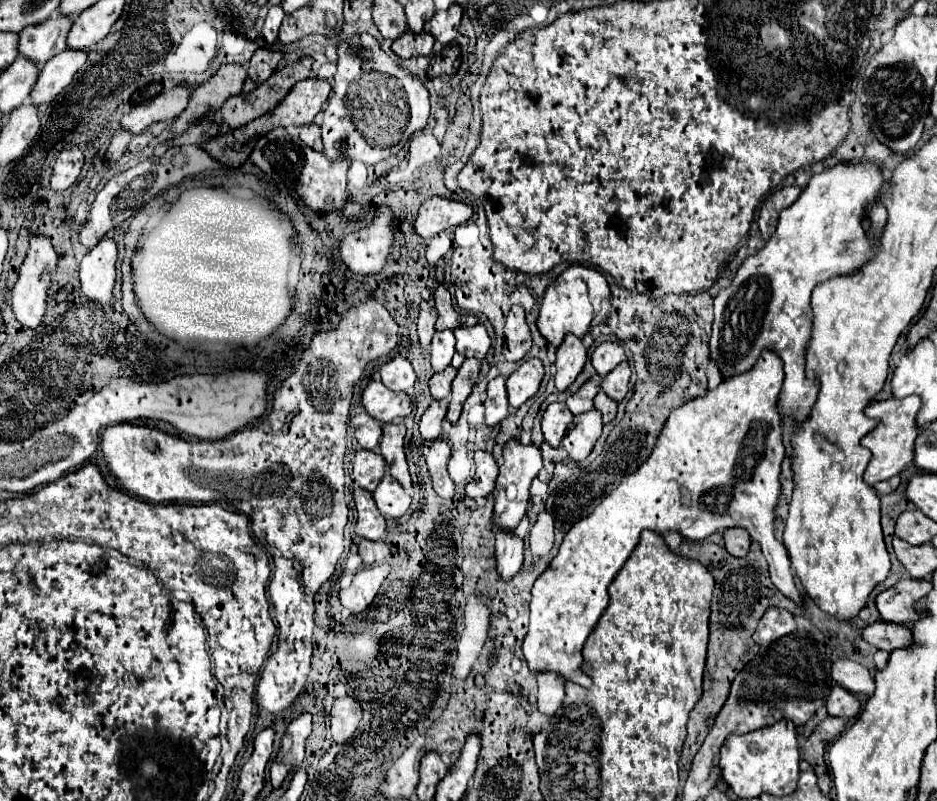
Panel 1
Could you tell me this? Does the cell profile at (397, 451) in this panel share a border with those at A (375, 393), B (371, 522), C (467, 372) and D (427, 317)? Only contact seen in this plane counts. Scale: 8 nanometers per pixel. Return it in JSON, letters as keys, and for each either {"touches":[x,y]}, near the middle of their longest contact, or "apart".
{"A":{"touches":[392,421]},"B":"apart","C":"apart","D":"apart"}

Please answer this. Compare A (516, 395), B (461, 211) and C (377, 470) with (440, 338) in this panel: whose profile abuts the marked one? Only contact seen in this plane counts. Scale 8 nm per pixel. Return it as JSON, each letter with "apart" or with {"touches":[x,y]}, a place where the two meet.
{"A":"apart","B":"apart","C":"apart"}

